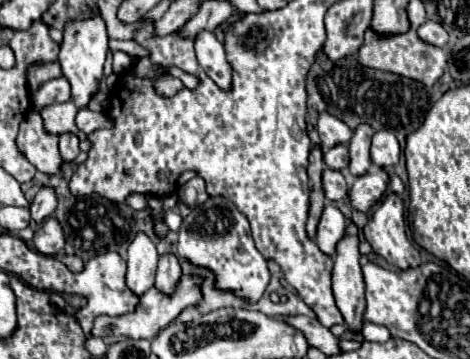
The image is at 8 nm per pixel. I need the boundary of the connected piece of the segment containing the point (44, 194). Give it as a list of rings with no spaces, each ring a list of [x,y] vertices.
[[[43,186],[35,198],[33,198],[33,204],[31,204],[31,218],[41,224],[45,220],[45,216],[51,216],[53,210],[57,206],[57,196],[55,196],[55,190],[49,188],[49,186]]]

